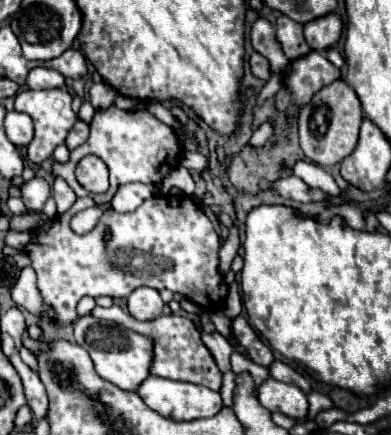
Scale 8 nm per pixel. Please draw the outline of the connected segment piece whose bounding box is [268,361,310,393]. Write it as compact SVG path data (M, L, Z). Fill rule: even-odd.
M274 361L274 363L268 367L268 371L270 371L270 377L276 379L276 381L292 383L292 385L300 387L304 393L310 391L310 383L308 383L298 371L294 371L290 365L286 365L286 363L282 363L282 361Z

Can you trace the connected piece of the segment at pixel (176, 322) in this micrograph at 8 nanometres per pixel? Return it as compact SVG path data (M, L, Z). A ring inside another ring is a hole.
M112 305L110 309L96 307L92 311L92 315L100 317L100 319L114 321L114 323L120 323L126 329L132 329L132 331L144 335L144 337L150 337L152 343L154 343L154 359L152 359L150 373L154 373L158 377L166 377L166 379L198 383L198 385L204 385L204 387L208 387L212 391L220 391L220 387L222 387L222 371L218 369L210 349L202 343L198 327L188 317L182 317L182 315L160 315L158 319L142 323L142 321L134 319L130 313L126 313L124 309L120 309L118 305Z

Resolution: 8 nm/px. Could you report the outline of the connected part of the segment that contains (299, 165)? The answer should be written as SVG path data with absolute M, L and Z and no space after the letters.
M299 160L293 167L293 173L312 188L320 188L330 196L340 195L340 189L334 178L320 166Z

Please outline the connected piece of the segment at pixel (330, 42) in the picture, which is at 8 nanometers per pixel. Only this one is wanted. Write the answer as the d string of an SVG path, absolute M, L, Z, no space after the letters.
M336 13L304 25L304 39L312 51L328 51L341 38L344 23Z

